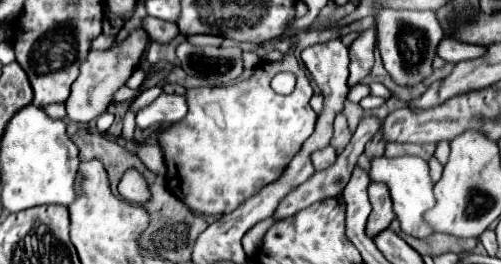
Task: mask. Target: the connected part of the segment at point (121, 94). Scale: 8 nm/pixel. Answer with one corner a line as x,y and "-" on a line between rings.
123,85
123,87
119,87
117,91
115,91
115,95
113,95
113,103
121,103
121,101
131,101
133,97
137,97
139,95
139,89
137,91
133,91
133,89
129,89
127,85

